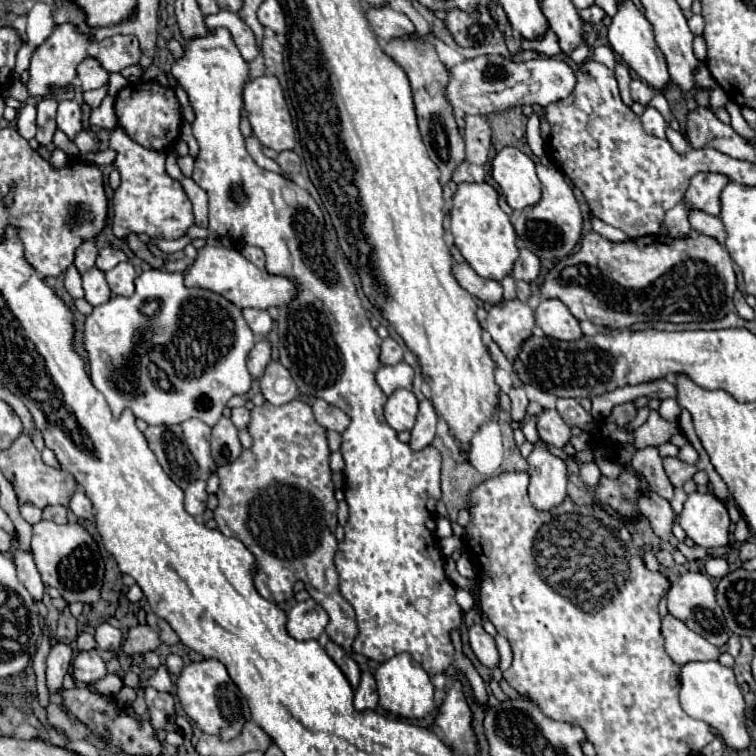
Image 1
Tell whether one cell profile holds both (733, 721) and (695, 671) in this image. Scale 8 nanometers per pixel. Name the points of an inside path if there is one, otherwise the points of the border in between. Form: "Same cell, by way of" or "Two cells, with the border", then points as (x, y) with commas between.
Same cell, by way of (709, 696)

